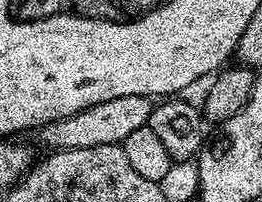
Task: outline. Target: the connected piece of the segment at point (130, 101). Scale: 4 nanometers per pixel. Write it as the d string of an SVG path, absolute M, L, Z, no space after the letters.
M122 95L122 99L106 99L106 103L94 103L94 107L86 107L66 119L40 126L38 136L41 143L49 145L47 148L52 151L123 145L126 135L148 124L153 106L153 98L142 95Z

